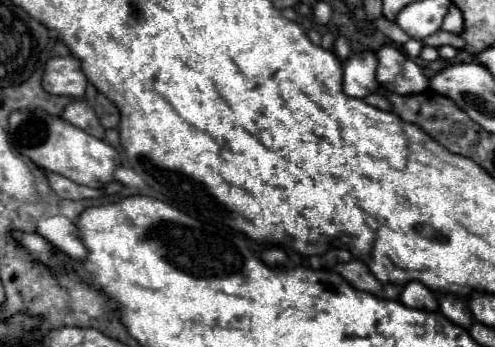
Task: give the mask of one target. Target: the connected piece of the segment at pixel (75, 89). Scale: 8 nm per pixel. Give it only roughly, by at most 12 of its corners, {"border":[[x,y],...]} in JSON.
{"border":[[51,57],[41,87],[83,97],[87,79],[75,57]]}

